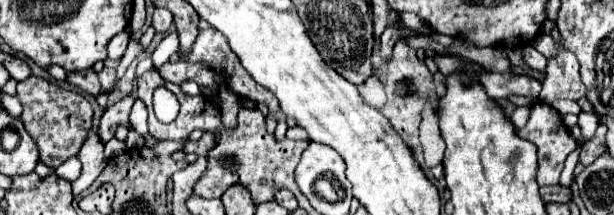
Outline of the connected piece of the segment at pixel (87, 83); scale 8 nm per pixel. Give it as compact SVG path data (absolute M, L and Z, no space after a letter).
M92 67L86 69L86 71L68 71L66 73L66 81L72 83L72 85L76 85L76 87L80 87L82 91L86 91L90 95L98 95L101 92L110 93L115 87L114 84L109 90L102 89L100 83L98 83L96 71Z

